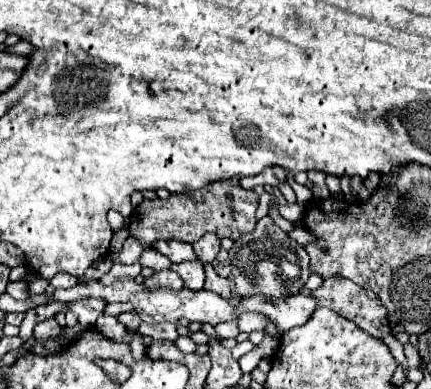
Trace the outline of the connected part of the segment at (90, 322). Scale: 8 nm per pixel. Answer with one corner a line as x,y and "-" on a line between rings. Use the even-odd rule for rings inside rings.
87,298
67,303
67,309
71,310
77,317
78,323
84,327
95,326
95,320
105,314
107,302
101,298

